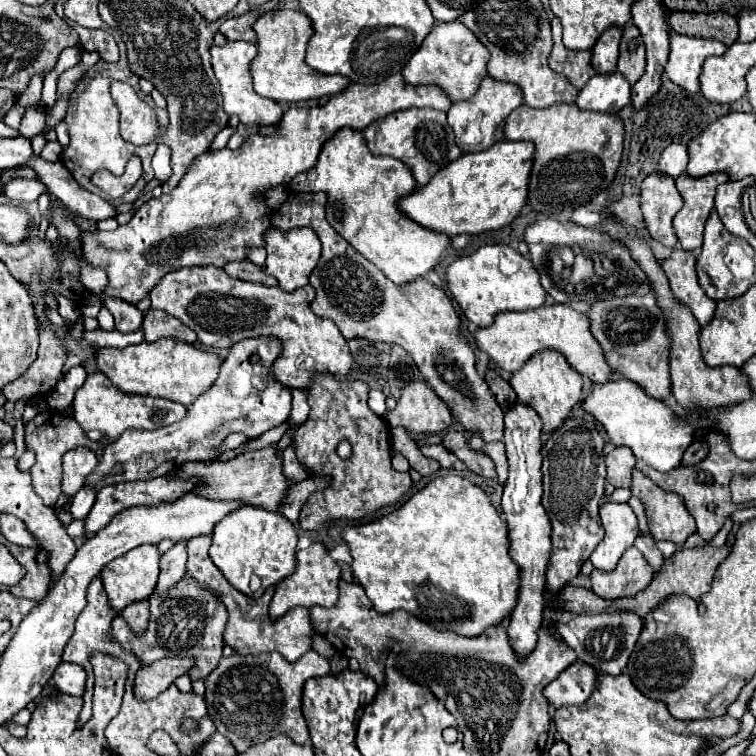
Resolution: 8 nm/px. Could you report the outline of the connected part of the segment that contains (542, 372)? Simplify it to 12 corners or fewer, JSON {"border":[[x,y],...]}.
{"border":[[551,349],[513,373],[517,399],[543,433],[583,399],[581,375]]}

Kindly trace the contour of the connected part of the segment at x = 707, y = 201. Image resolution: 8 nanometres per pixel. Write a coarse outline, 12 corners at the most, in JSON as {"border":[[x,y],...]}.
{"border":[[727,173],[677,177],[683,209],[673,229],[685,251],[703,245]]}

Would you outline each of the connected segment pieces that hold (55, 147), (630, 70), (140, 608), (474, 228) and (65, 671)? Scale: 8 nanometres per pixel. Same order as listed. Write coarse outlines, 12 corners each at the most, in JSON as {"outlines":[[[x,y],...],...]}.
{"outlines":[[[49,141],[41,157],[45,161],[61,161],[59,141]],[[631,23],[623,29],[617,69],[635,83],[645,69],[645,45]],[[149,601],[127,605],[121,617],[135,633],[141,633],[149,619]],[[531,141],[463,153],[399,201],[445,233],[507,227],[527,203]],[[61,663],[53,685],[83,697],[87,673],[81,665]]]}

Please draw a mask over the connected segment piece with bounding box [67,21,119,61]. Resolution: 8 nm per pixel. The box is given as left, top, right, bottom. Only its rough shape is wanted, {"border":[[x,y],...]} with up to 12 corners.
{"border":[[67,21],[79,33],[85,51],[103,61],[117,61],[117,43],[103,29],[87,29]]}

